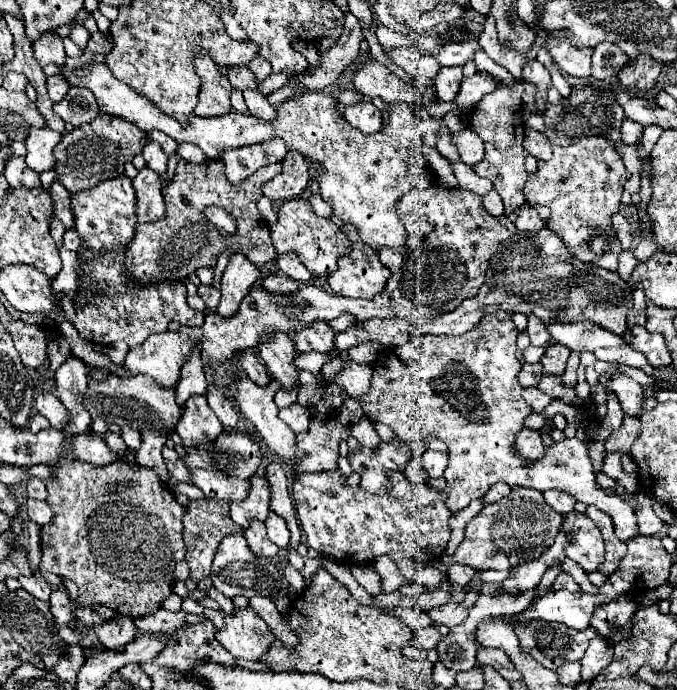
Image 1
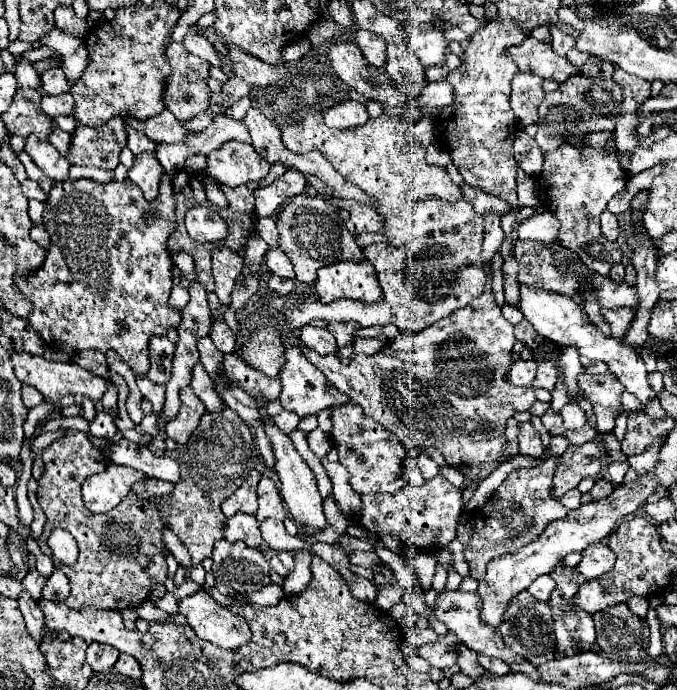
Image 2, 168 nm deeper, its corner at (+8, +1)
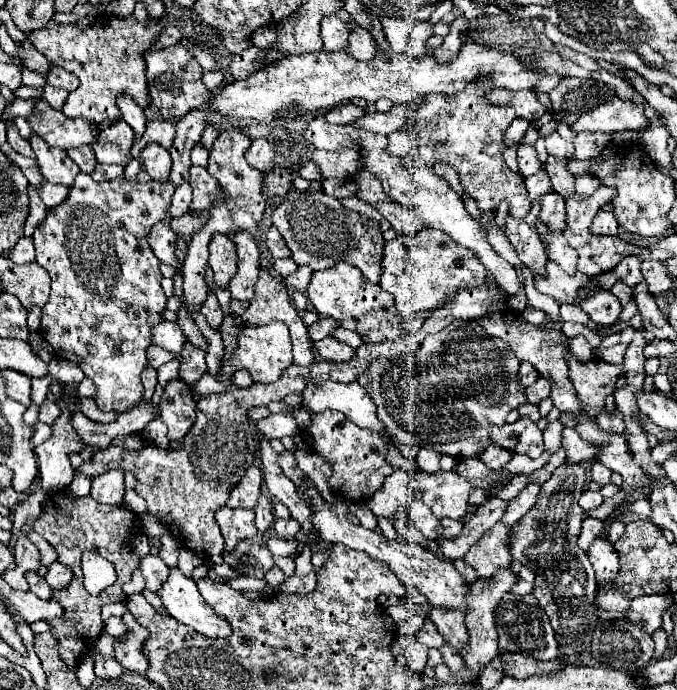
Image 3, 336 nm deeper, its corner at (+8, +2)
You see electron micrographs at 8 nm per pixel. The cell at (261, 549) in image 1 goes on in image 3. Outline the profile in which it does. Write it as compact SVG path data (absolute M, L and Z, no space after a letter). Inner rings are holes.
M220 508L216 512L216 522L222 530L222 536L226 540L226 550L234 550L234 546L240 540L248 540L256 536L256 524L254 524L254 510L246 508Z

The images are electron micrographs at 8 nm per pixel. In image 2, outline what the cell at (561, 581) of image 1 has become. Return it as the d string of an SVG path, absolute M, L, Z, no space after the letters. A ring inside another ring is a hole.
M542 575L542 577L538 577L526 591L532 593L538 601L548 603L552 589L554 589L554 581L552 581L552 577L550 577L550 575Z

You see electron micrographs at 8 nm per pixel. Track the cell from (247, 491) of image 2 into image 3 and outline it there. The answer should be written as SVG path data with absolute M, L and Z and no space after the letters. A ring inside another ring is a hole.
M250 466L246 474L242 476L242 480L230 492L226 506L228 508L254 508L260 488L262 488L262 472L256 466Z

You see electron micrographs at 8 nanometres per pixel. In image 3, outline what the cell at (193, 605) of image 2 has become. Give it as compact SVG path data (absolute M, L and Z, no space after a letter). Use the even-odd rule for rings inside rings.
M178 568L170 570L162 592L158 592L168 614L178 622L194 628L196 632L208 638L230 638L232 626L226 618L218 616L210 604L198 592L198 586L192 578L186 578Z

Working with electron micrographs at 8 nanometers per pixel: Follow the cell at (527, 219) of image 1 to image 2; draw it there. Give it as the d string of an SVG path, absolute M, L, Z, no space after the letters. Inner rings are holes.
M544 211L544 213L536 213L520 223L518 239L538 241L544 247L550 247L550 245L556 245L560 241L558 231L560 231L558 219L552 213Z

